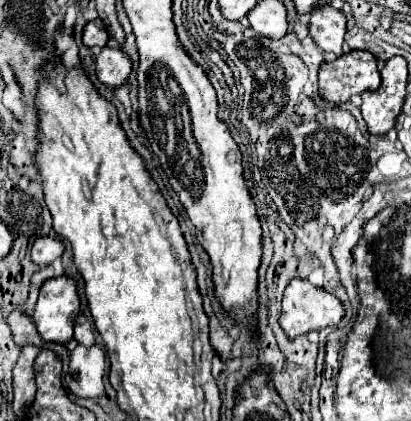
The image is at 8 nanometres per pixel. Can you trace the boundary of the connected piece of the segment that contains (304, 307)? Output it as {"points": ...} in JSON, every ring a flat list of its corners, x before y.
{"points":[[292,279,284,291,284,299,282,299,282,313,280,313,280,325,286,331,286,335,290,339,314,331,314,329,322,329,322,327,334,327,340,319,344,317,344,307,340,303,340,299,336,299,336,295,314,287,310,281,306,279]]}

